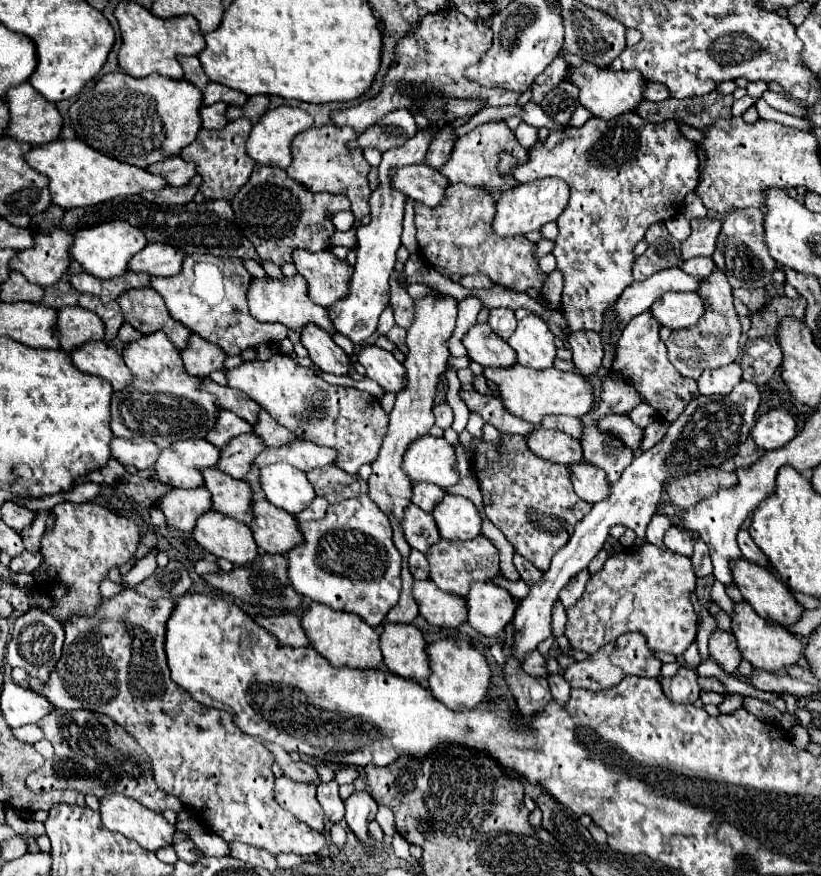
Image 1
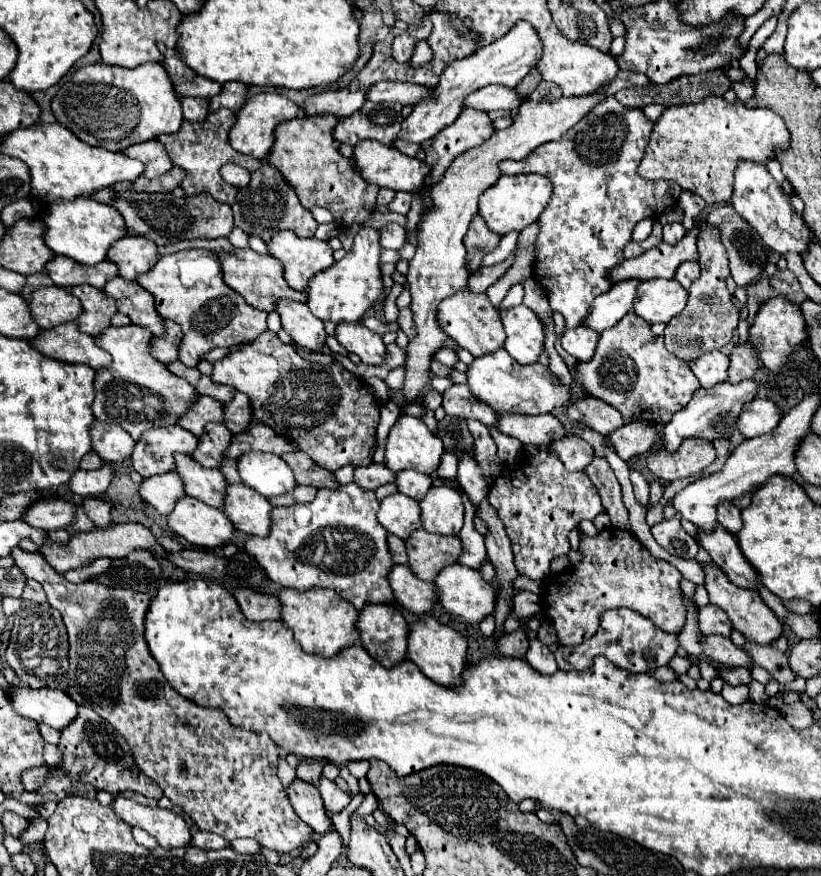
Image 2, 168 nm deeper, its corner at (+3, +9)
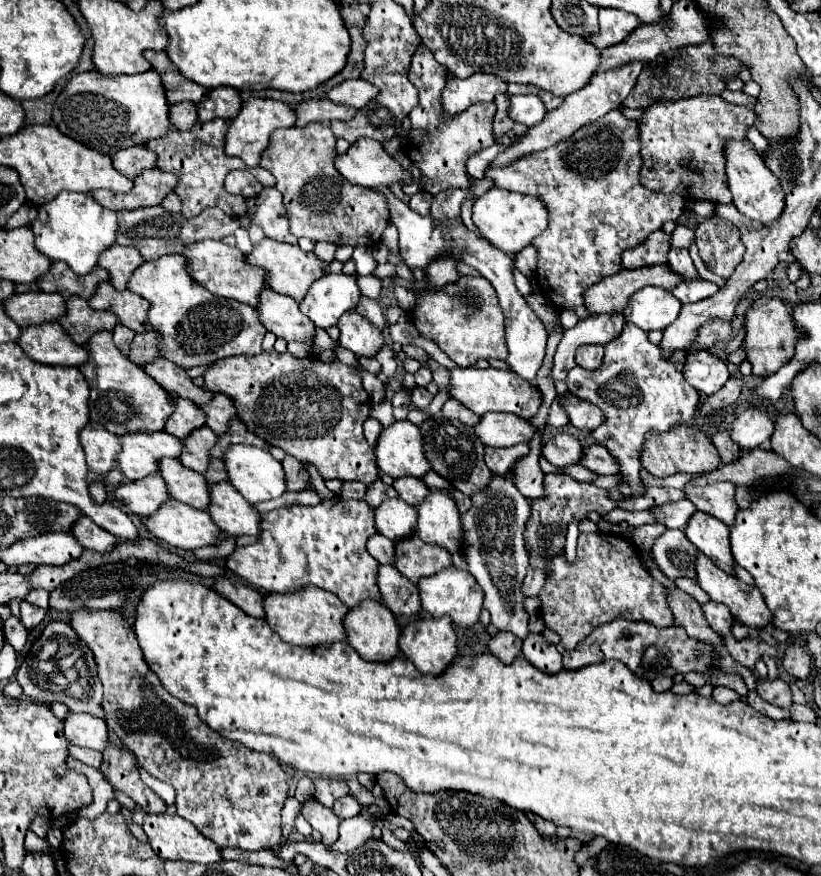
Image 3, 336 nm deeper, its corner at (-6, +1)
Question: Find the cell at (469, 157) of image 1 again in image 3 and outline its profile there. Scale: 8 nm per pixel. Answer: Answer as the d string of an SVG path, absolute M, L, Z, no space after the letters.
M418 46L408 70L408 80L418 90L418 106L410 110L408 118L412 122L412 128L418 128L418 122L422 122L422 128L428 134L420 142L410 142L408 146L404 146L404 152L410 158L410 162L422 172L420 176L422 190L430 192L432 196L448 188L468 188L466 160L472 154L490 148L494 144L494 136L490 132L494 118L494 102L474 104L452 118L442 112L442 90L446 74L448 70L444 70L444 66L438 66L438 62L434 62L434 54L430 54L426 46Z

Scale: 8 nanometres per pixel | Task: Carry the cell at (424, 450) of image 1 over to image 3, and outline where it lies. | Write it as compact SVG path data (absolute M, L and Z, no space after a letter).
M400 420L384 428L376 442L376 464L392 478L424 476L430 466L426 466L426 456L422 454L422 436L418 434L418 426L408 420Z

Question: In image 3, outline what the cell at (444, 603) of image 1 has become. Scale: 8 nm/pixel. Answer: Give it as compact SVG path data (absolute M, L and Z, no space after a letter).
M380 564L378 566L378 590L382 604L392 610L392 614L412 616L420 612L418 604L418 588L408 580L402 578L394 566Z

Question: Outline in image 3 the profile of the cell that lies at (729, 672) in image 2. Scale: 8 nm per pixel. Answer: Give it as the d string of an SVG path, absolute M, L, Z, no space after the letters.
M758 680L756 692L760 698L764 698L770 704L776 704L780 708L790 708L792 706L792 692L790 686L784 680Z

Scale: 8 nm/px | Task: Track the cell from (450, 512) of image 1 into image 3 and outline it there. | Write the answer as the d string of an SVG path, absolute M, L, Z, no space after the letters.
M430 492L418 506L418 524L414 534L422 542L442 546L448 552L458 552L462 546L462 532L456 502L444 492Z

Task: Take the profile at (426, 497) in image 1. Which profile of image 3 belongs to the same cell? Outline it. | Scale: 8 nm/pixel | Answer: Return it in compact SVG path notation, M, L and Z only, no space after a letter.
M414 476L396 478L392 486L398 492L398 496L406 500L410 506L418 506L418 502L422 502L422 498L430 492L428 486L420 478L414 478Z

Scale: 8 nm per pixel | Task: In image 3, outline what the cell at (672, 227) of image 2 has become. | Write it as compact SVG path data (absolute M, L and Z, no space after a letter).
M670 248L668 252L668 268L678 274L684 282L690 282L690 280L698 280L700 274L696 272L696 266L688 254L688 250L676 250L676 248Z

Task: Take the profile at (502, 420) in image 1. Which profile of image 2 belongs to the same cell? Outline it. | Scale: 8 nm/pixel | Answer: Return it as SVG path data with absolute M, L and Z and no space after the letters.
M455 384L443 392L443 410L449 416L479 420L485 426L495 426L499 422L499 414L491 406L479 402L467 384Z

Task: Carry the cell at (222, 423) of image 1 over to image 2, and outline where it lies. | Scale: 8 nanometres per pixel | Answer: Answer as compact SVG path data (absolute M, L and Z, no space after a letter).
M201 396L191 406L189 414L185 414L185 418L181 418L179 426L193 432L195 436L201 436L209 422L223 422L223 420L225 420L225 406L213 398Z

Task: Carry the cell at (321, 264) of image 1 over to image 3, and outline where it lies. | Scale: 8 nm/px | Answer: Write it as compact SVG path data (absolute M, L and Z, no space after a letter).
M264 238L260 244L254 244L252 252L246 256L246 262L252 266L260 266L266 272L266 284L286 296L292 296L296 302L300 302L306 296L306 290L312 286L314 280L324 276L326 264L318 260L312 252L304 252L298 244L280 244L270 238Z

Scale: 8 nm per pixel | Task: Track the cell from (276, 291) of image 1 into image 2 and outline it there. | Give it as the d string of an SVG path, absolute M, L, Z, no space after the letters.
M235 248L233 254L217 254L217 256L221 258L225 284L229 284L233 290L237 290L249 306L253 306L257 310L263 310L263 312L273 312L273 310L277 310L279 300L283 300L283 298L307 302L305 292L297 292L287 284L287 280L283 276L283 264L277 262L277 258L257 254L251 248L245 248L245 250Z

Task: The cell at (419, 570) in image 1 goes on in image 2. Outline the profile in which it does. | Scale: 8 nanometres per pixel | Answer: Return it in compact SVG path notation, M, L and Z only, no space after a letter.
M389 534L389 550L391 550L391 554L393 554L393 562L395 562L395 564L407 564L407 562L409 562L405 540L397 538L395 534Z

